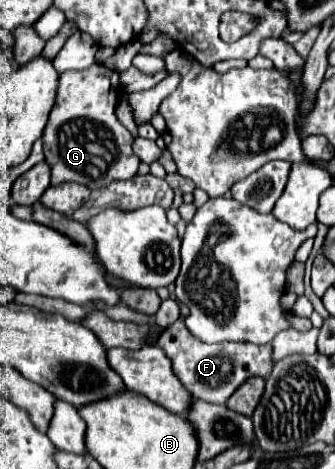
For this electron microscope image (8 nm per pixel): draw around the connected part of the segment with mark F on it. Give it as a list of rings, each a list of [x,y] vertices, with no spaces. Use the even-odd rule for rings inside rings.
[[[176,320],[164,332],[160,334],[158,346],[166,352],[166,356],[172,360],[172,370],[182,382],[182,386],[198,400],[210,402],[210,404],[226,404],[226,400],[234,394],[234,390],[248,380],[250,376],[266,376],[272,372],[272,348],[266,346],[254,346],[254,344],[234,344],[234,342],[222,342],[222,344],[206,344],[200,342],[186,330],[186,324],[182,320]]]

